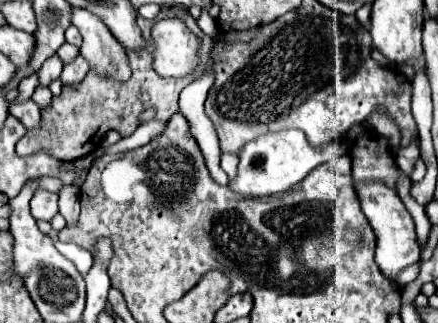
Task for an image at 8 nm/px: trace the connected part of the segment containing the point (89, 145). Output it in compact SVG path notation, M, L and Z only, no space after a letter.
M138 16L137 24L143 30L143 36L147 40L147 48L141 52L131 52L129 56L129 64L133 68L133 76L127 82L111 82L111 80L101 80L99 76L93 74L93 70L87 74L87 78L83 80L81 86L77 88L69 88L63 86L63 94L53 98L53 104L43 110L43 122L39 130L29 130L25 134L23 140L19 140L17 144L17 154L19 156L29 156L35 152L51 152L51 156L55 156L57 160L63 162L71 162L77 158L83 158L87 154L91 154L97 146L97 138L99 138L99 130L109 132L109 130L117 130L121 136L131 136L133 130L141 124L139 122L139 114L147 108L157 108L157 118L167 122L175 112L177 112L177 98L179 92L191 84L193 80L197 80L197 76L203 76L205 70L201 70L203 64L207 64L209 60L209 52L211 52L211 44L213 40L203 34L195 24L191 24L193 32L197 36L203 36L203 50L201 50L201 64L197 68L197 72L185 76L185 78L163 78L153 70L153 54L155 51L155 44L151 37L151 29L154 20L146 20Z

